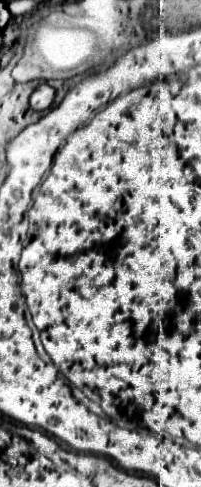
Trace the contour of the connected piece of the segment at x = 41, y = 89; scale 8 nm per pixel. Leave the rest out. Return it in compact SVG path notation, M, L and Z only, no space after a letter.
M40 83L30 95L30 107L34 111L46 111L54 101L54 89L48 83Z

